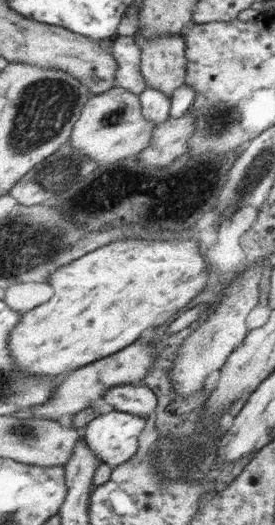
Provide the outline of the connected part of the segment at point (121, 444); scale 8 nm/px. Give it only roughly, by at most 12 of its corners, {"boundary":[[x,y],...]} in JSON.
{"boundary":[[113,410],[82,441],[114,469],[134,455],[142,417]]}

